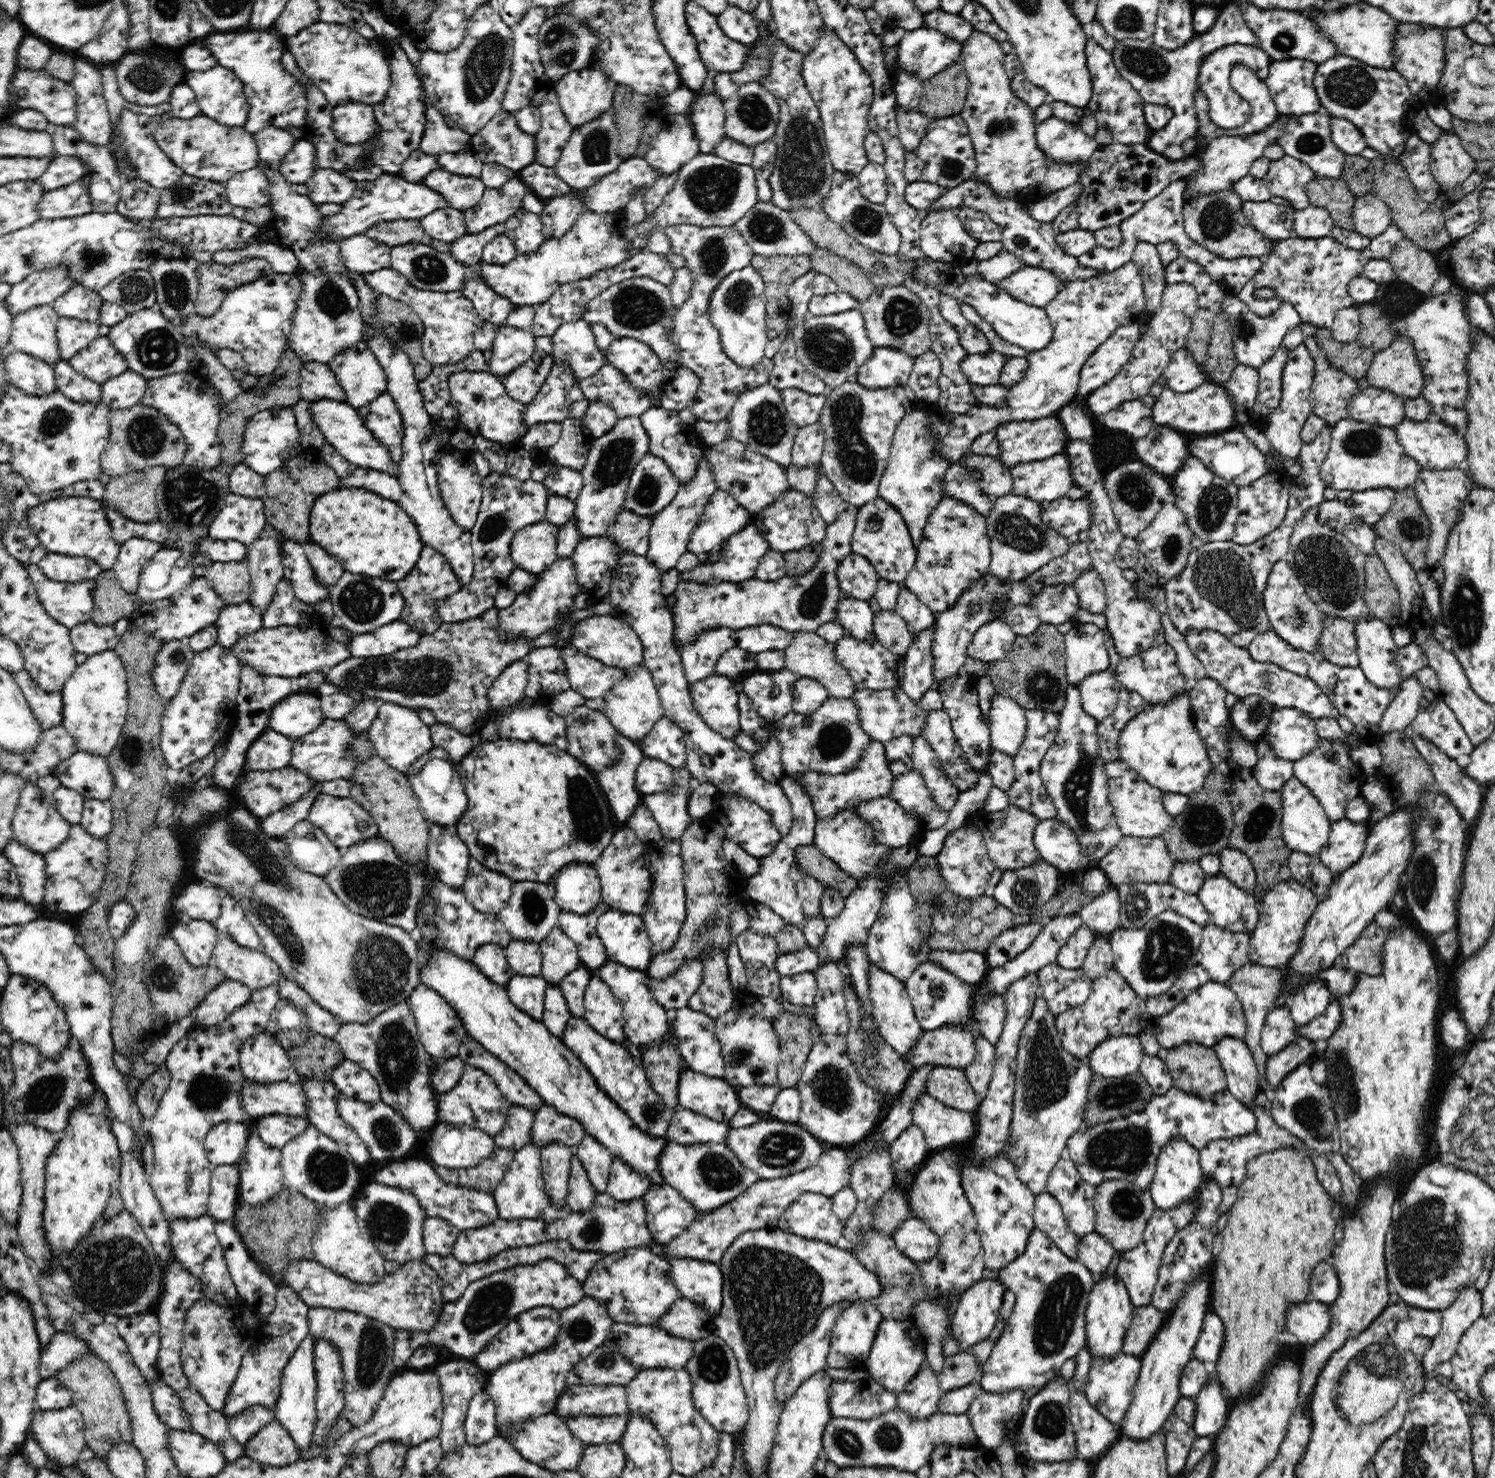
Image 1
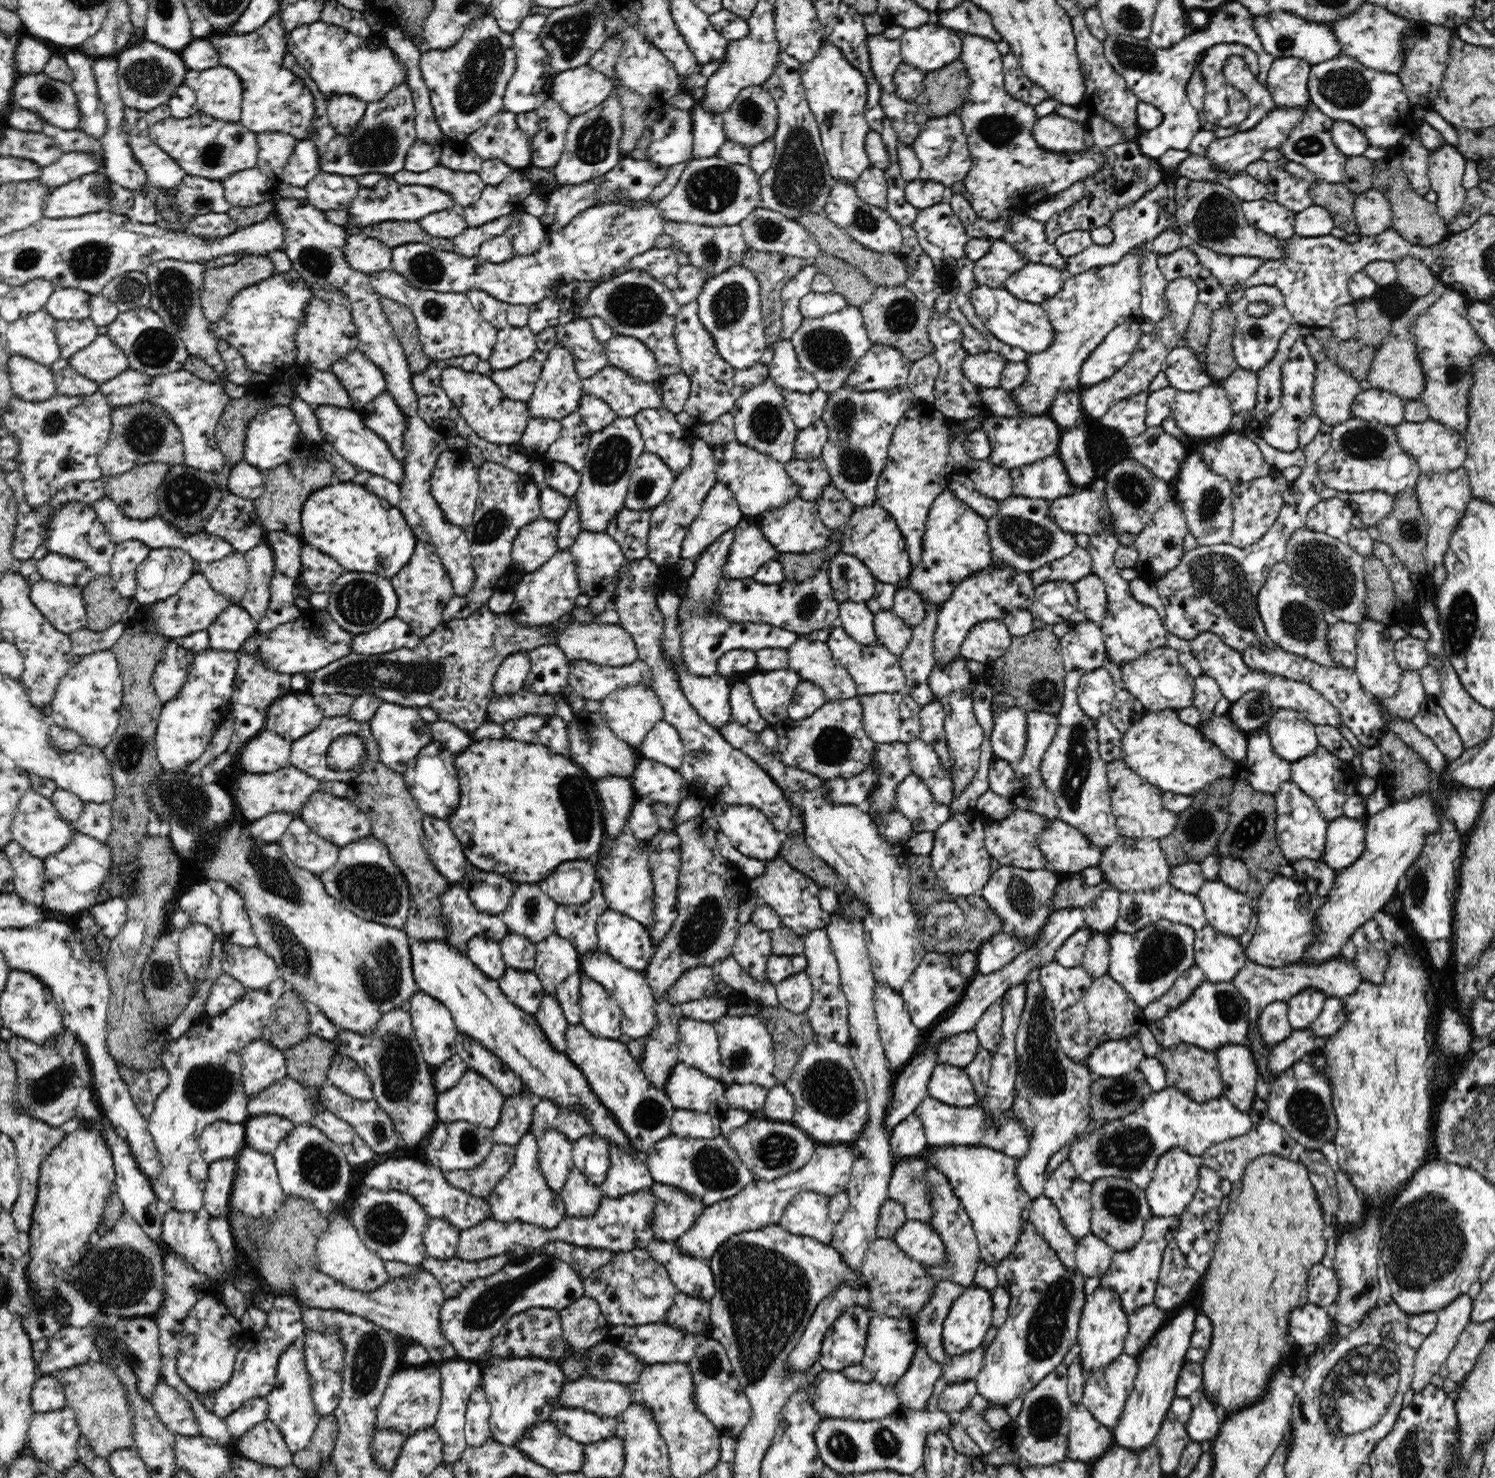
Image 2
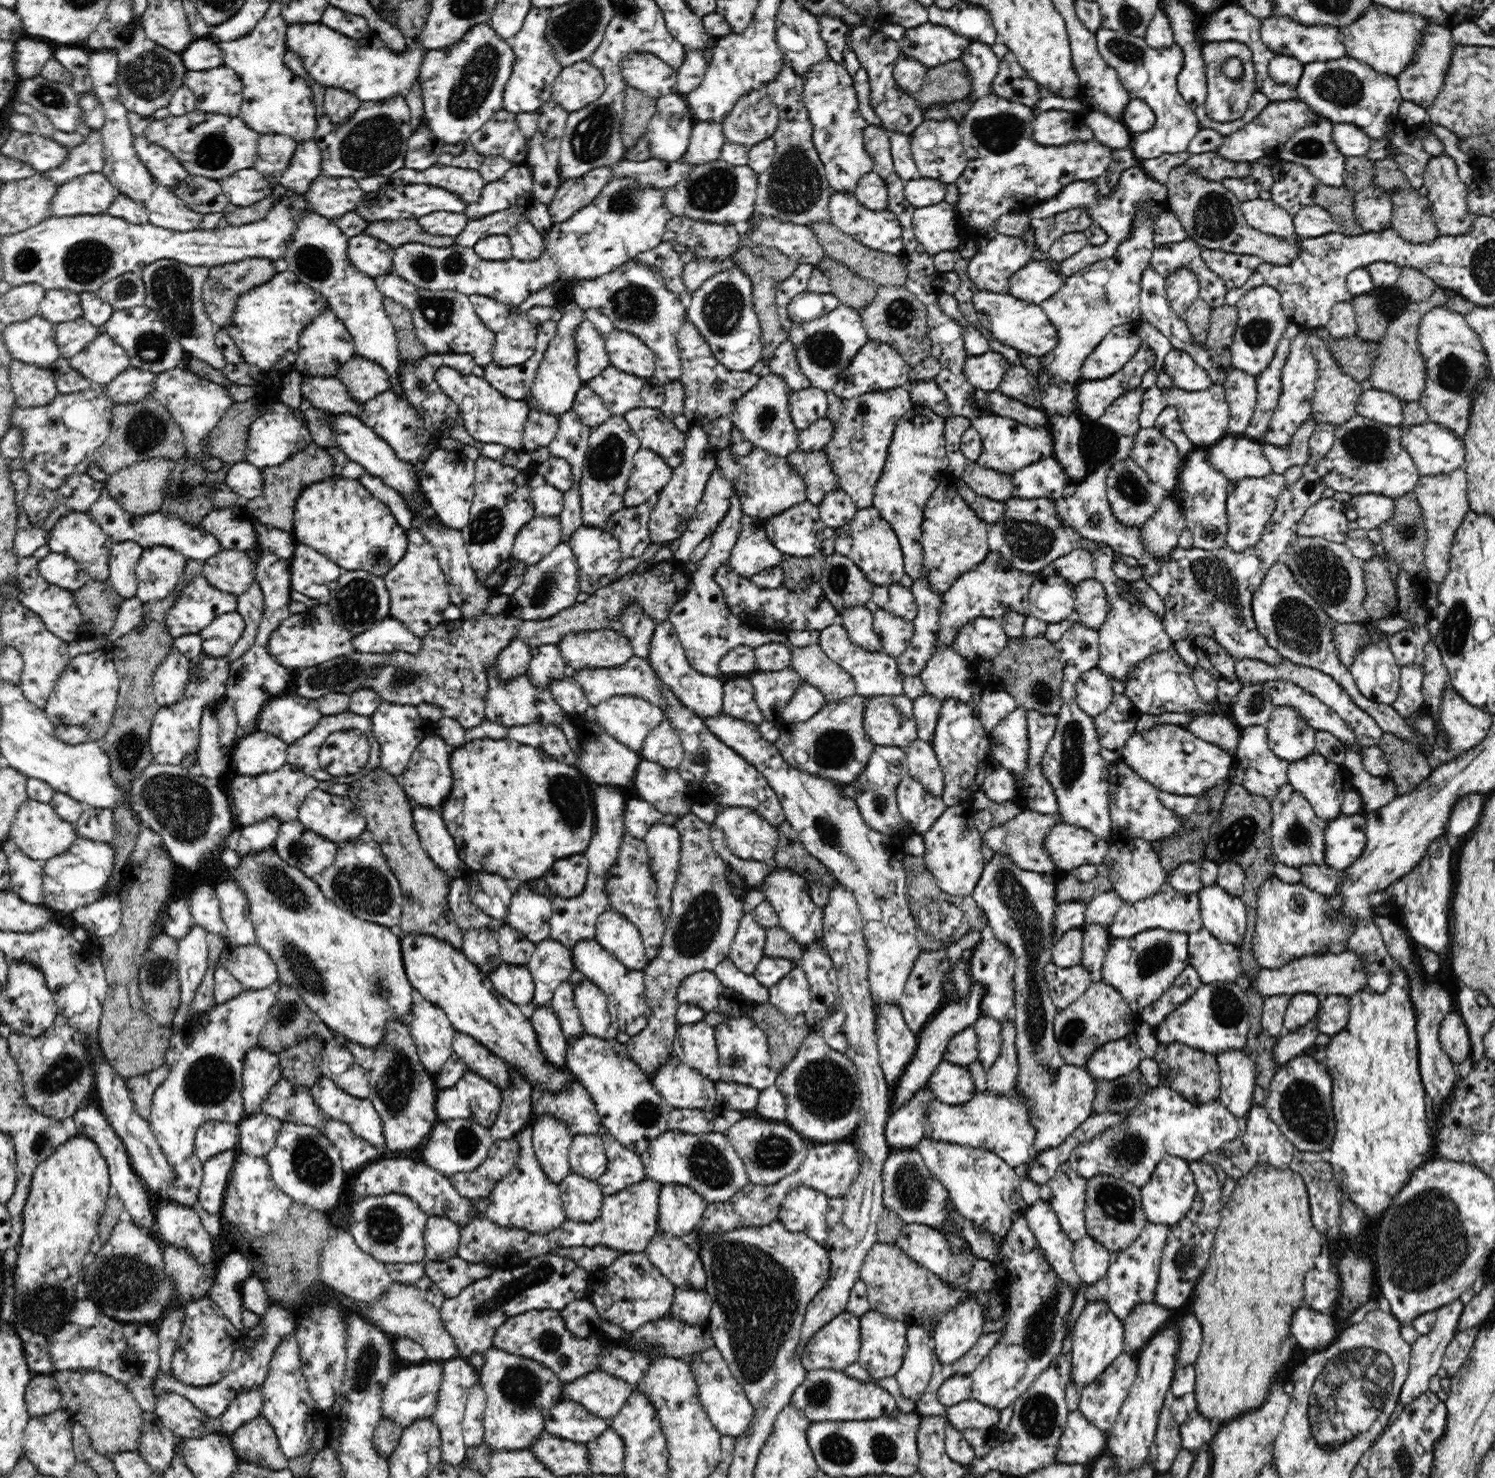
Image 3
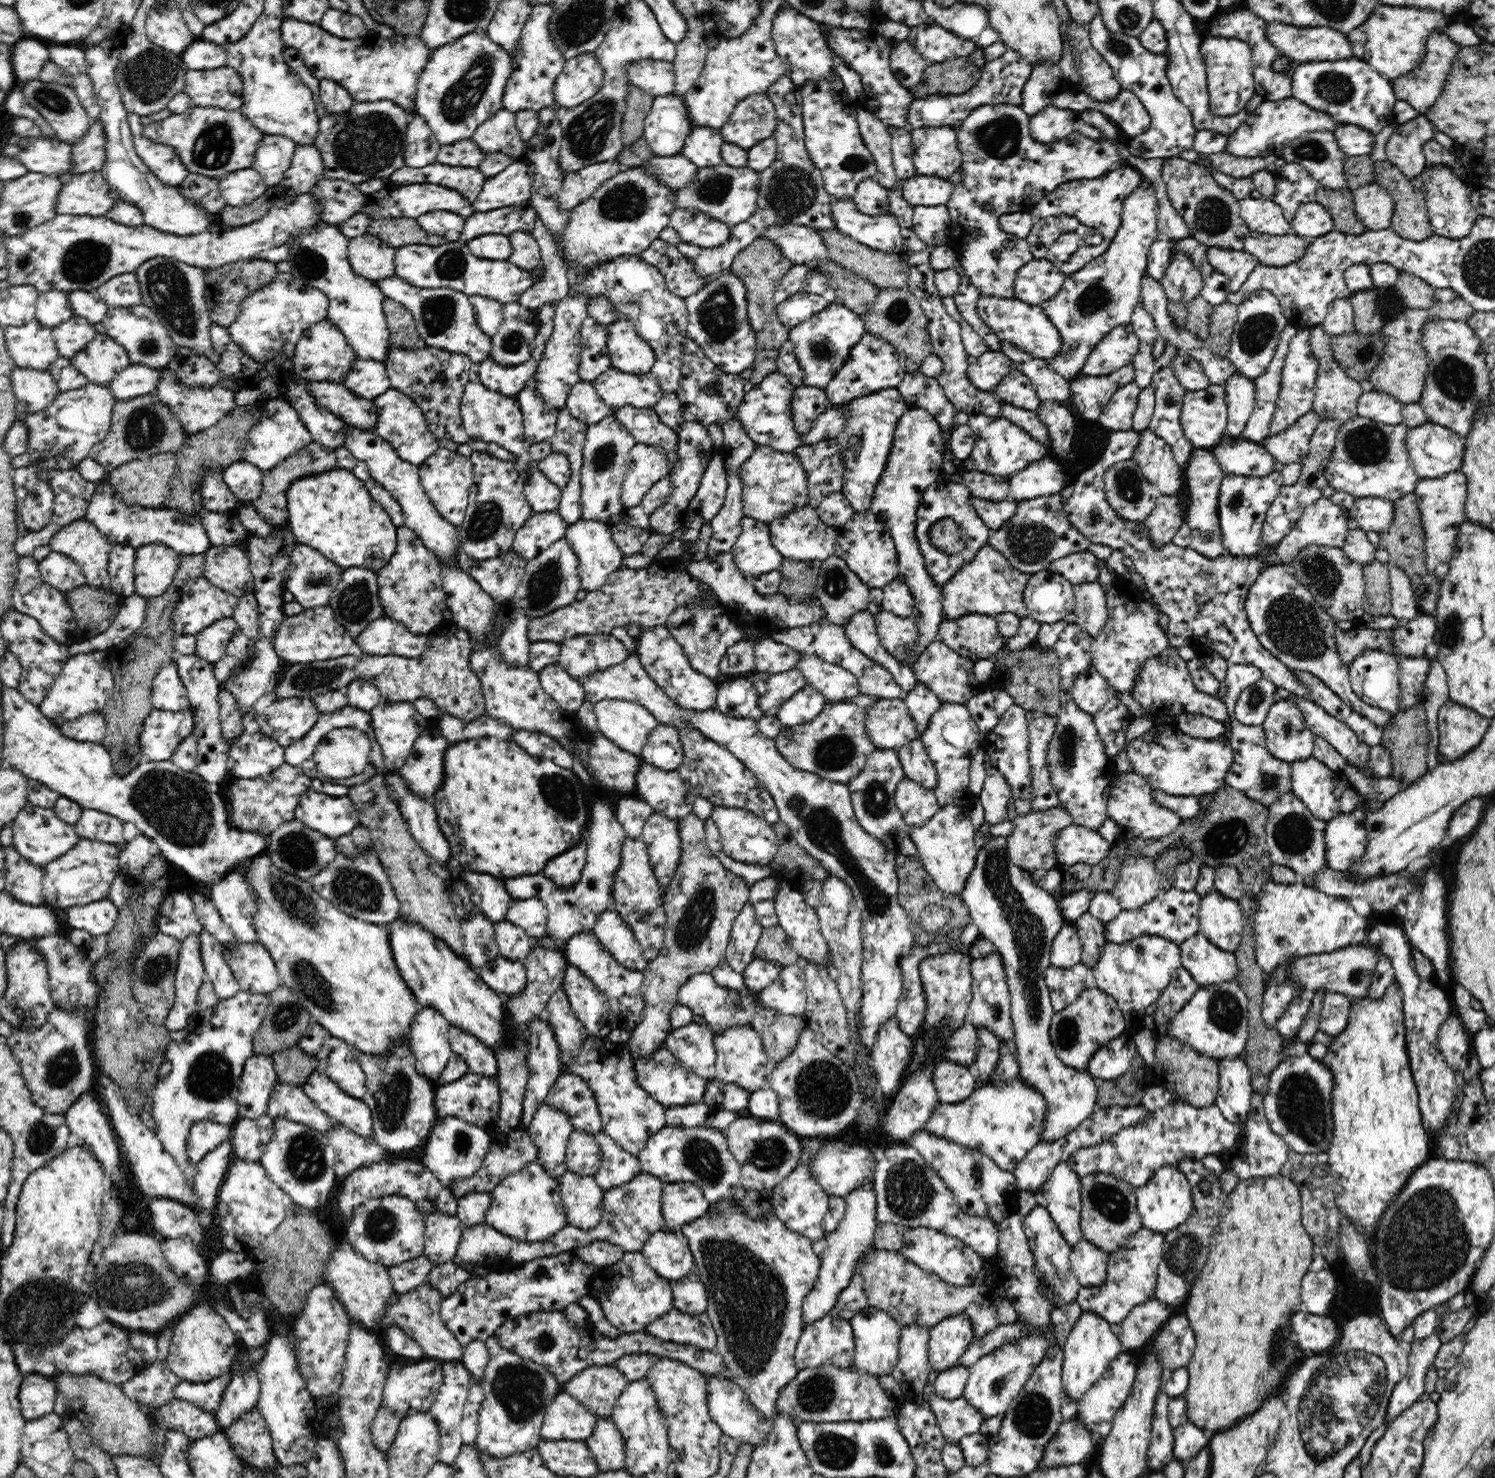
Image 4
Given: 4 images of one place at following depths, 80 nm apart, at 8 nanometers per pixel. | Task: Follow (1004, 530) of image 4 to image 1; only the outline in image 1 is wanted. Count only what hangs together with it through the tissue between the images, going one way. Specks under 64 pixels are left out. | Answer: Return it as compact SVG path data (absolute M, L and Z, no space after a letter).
M1010 493L994 498L992 510L985 516L991 543L989 573L1006 580L1022 580L1041 566L1066 555L1072 540L1060 535L1042 520L1045 504L1025 496Z

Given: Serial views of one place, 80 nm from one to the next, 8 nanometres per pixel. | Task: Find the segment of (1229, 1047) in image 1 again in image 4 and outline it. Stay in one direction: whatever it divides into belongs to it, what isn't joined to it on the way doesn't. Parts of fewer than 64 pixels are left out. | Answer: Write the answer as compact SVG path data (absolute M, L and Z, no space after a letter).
M1242 1056L1219 1061L1219 1093L1215 1098L1220 1113L1226 1121L1244 1124L1248 1120L1252 1087L1250 1069Z

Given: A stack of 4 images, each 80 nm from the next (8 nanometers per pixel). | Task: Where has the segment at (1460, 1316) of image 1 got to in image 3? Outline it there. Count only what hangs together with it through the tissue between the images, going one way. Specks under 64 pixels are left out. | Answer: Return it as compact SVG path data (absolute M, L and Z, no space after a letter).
M1456 1299L1450 1302L1450 1304L1446 1304L1446 1306L1435 1310L1436 1320L1429 1334L1420 1336L1411 1345L1409 1372L1406 1375L1404 1384L1402 1384L1402 1388L1400 1388L1400 1394L1398 1394L1398 1402L1396 1404L1403 1406L1410 1404L1415 1398L1428 1391L1430 1378L1438 1372L1438 1369L1441 1367L1444 1351L1450 1345L1450 1340L1457 1334L1456 1324L1458 1324L1458 1316L1460 1316L1462 1308L1464 1308L1464 1305L1462 1305L1460 1299Z

